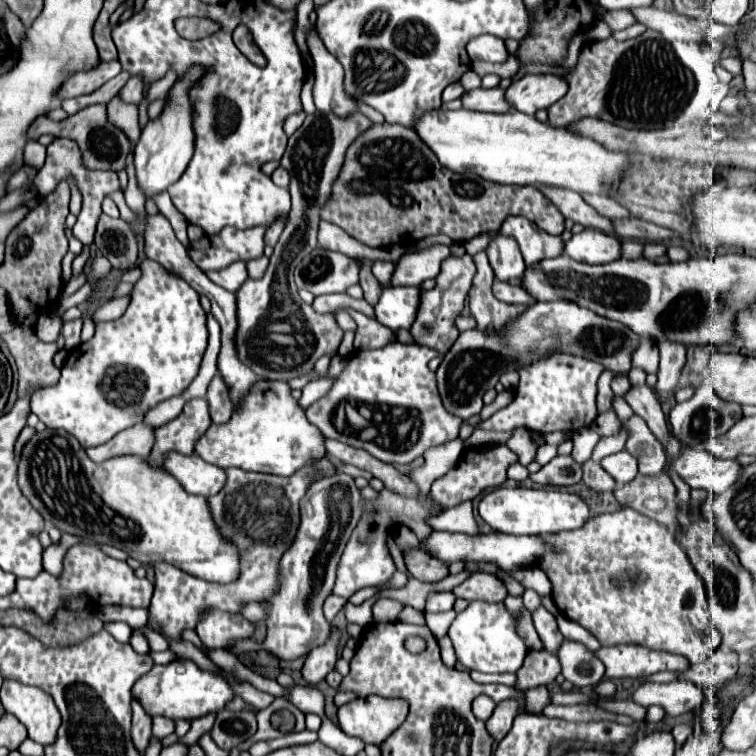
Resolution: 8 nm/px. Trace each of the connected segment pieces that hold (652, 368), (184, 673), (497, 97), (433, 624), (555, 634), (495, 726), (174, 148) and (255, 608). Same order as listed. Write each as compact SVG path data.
M644 338L638 346L638 350L632 354L632 366L640 366L646 372L656 374L656 370L658 370L658 346L656 346L656 342Z
M178 658L166 666L154 664L154 668L132 686L132 698L140 698L144 710L152 716L166 716L172 720L194 720L206 716L210 712L220 712L228 700L232 700L234 692L224 680L224 676L216 676L200 670L192 660Z
M476 88L462 96L464 108L478 110L478 112L508 112L510 106L504 98L504 88Z
M450 610L446 614L428 614L428 612L424 612L424 616L426 616L426 626L434 632L434 636L442 638L442 636L448 634L448 626L456 618L456 612L454 610Z
M540 606L536 612L532 612L532 620L534 620L536 632L544 644L544 650L548 650L550 654L556 654L556 650L560 648L560 642L564 642L564 636L558 630L556 618L544 606Z
M512 698L508 702L500 702L494 708L494 714L488 718L488 732L494 736L494 740L502 740L504 734L508 734L508 730L512 728L514 718L518 716L518 712L522 710L522 702L520 698Z
M200 66L184 78L184 82L176 82L168 94L168 104L164 106L162 114L154 120L148 120L146 128L142 130L142 136L136 144L134 152L134 164L136 164L136 176L138 184L144 190L144 196L150 200L154 194L164 192L172 182L176 182L182 172L186 170L192 152L194 152L194 130L192 130L192 104L188 102L188 82L192 78L200 78Z
M252 602L252 604L248 604L248 606L242 610L242 616L248 618L250 622L262 622L262 620L264 620L264 614L266 614L264 602L262 602L262 604L260 604L260 602Z

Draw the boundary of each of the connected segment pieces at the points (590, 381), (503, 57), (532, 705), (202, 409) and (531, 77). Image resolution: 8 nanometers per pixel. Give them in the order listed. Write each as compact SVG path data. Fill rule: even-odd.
M552 354L552 358L544 358L544 362L532 362L532 366L522 366L518 370L520 384L514 392L514 400L478 428L508 432L516 426L524 426L532 432L548 434L570 430L576 432L582 430L582 426L592 426L598 416L596 394L598 378L602 372L604 366L600 366L598 362L576 358L572 354Z
M484 34L484 36L478 36L478 38L470 40L468 56L470 56L472 62L476 62L476 60L506 62L508 60L508 50L506 50L502 38L496 38L492 34Z
M538 686L527 690L525 709L530 713L541 713L543 708L550 704L550 692L546 686Z
M194 398L186 402L180 416L156 428L156 444L152 454L148 456L148 462L156 468L162 468L164 454L170 450L192 454L196 438L200 438L210 424L212 424L212 418L208 412L208 400Z
M526 74L506 90L506 98L514 110L534 116L536 110L552 106L566 92L568 82L558 74Z

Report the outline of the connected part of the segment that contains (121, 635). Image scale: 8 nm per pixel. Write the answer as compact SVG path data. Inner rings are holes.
M112 622L104 624L104 629L108 631L112 636L121 643L127 644L129 642L129 637L127 637L127 632L125 632L124 622Z

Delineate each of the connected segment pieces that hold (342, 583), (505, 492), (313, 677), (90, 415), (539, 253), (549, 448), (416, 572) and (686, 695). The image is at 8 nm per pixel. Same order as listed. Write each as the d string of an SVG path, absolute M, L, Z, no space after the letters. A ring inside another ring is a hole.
M384 488L376 500L364 500L364 506L364 514L360 516L360 522L356 524L356 530L352 532L344 548L340 566L336 568L336 586L332 588L332 594L342 596L346 600L360 588L378 586L386 582L396 572L396 566L388 550L388 536L392 536L396 524L410 528L416 536L420 536L420 542L424 542L424 538L434 532L428 526L432 510L424 510L424 504L420 504L418 498L402 498L400 494L392 494L392 490Z
M504 486L484 496L480 500L478 512L494 532L502 534L552 534L560 530L576 530L590 518L588 504L576 494L560 490L528 490Z
M334 628L328 642L320 648L314 648L302 668L302 678L310 684L316 686L318 682L322 682L326 678L326 674L334 668L336 658L338 658L338 642L340 642L340 634Z
M144 260L140 264L142 278L134 286L132 302L118 320L96 322L94 336L76 346L64 366L62 378L56 386L42 388L32 394L30 408L48 428L64 428L76 436L84 448L108 442L118 432L144 420L144 414L158 402L182 394L198 374L206 344L206 312L200 306L200 294L182 278L170 276L158 262Z
M508 216L500 232L518 240L526 266L532 266L544 258L560 256L564 252L564 240L560 236L540 232L536 224L528 222L528 218L522 216Z
M544 444L544 446L540 446L540 450L536 450L534 460L536 460L540 466L544 466L544 464L548 464L554 456L556 456L556 446Z
M412 550L404 556L406 566L410 574L420 580L420 582L440 582L442 578L448 576L448 564L446 562L434 562L434 558L422 550Z
M690 682L670 684L642 684L634 690L632 700L644 708L656 704L662 706L666 716L682 716L698 708L704 700L704 692Z

